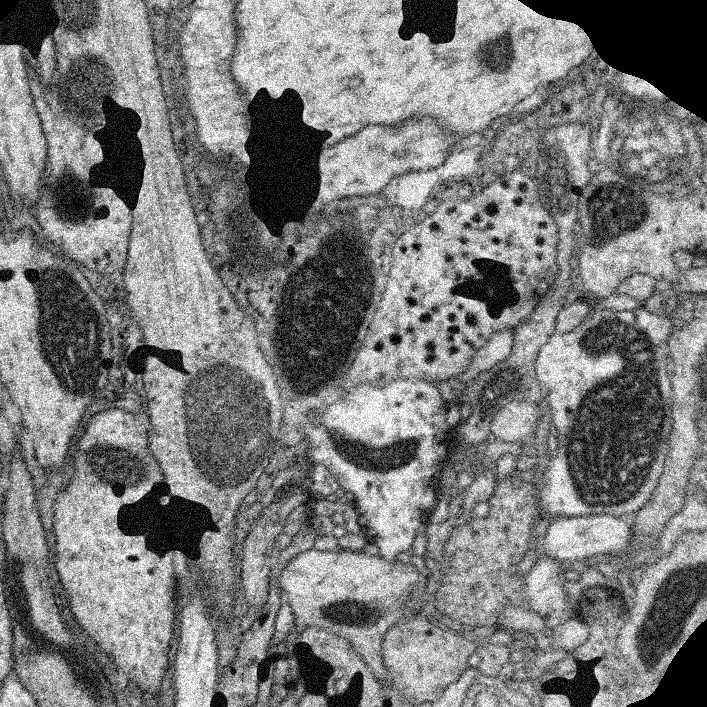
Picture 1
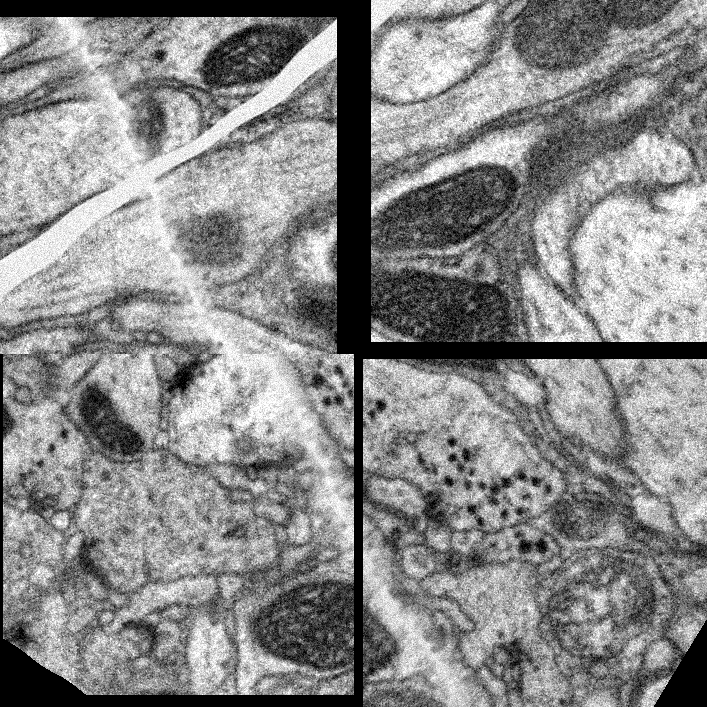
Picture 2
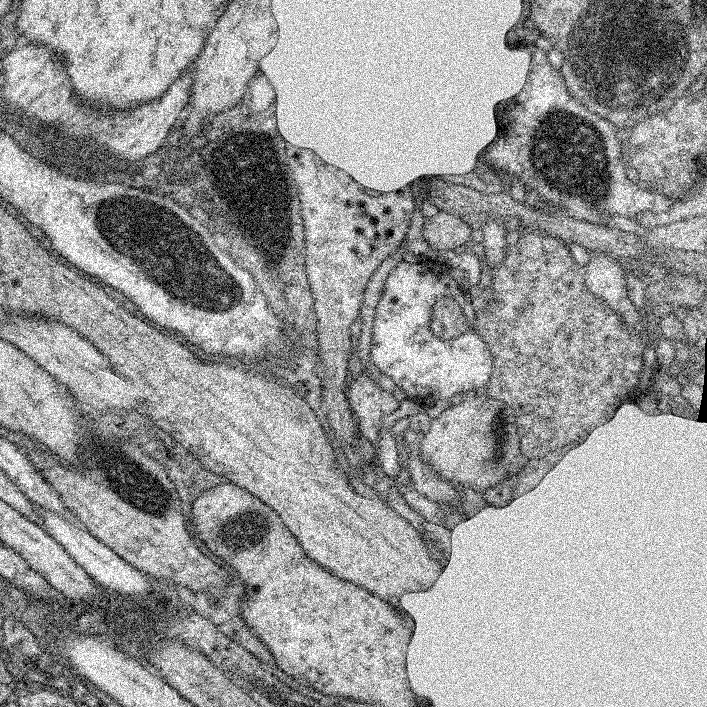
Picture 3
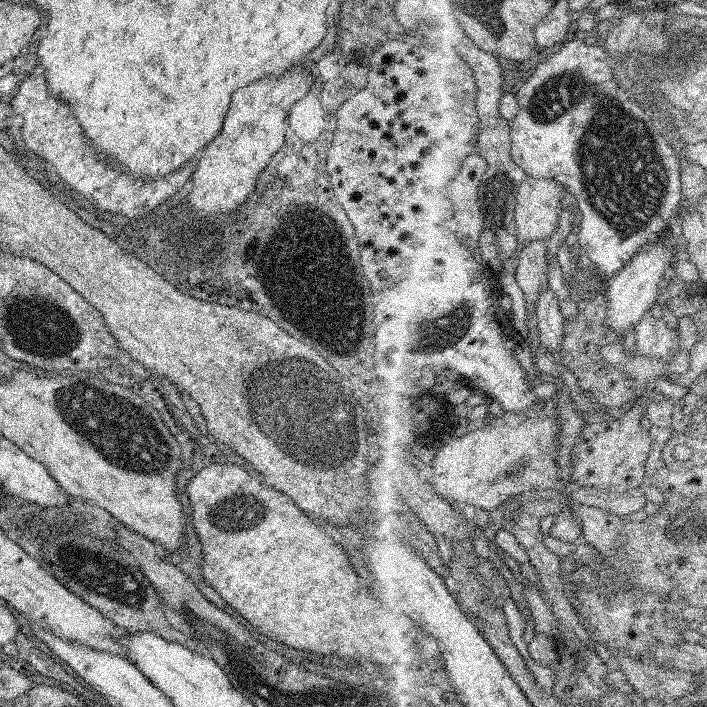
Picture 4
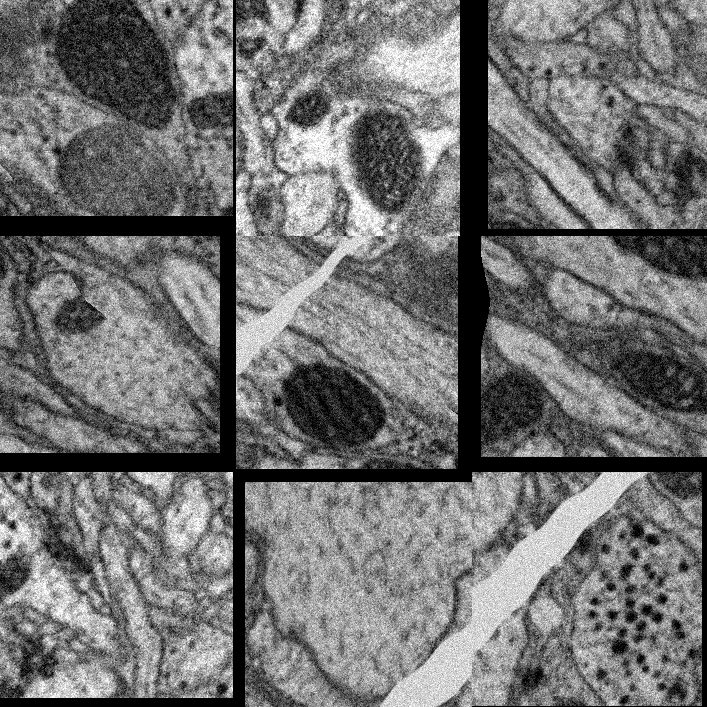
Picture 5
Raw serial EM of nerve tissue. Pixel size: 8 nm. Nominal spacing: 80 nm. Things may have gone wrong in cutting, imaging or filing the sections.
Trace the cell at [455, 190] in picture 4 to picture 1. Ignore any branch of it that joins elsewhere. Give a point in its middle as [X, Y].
[500, 345]

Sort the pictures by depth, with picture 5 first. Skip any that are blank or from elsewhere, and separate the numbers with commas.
5, 4, 1, 2, 3

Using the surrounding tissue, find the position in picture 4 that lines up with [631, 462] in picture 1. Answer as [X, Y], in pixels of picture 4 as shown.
[650, 176]

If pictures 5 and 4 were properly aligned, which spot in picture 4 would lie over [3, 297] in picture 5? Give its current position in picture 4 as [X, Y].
[156, 480]

